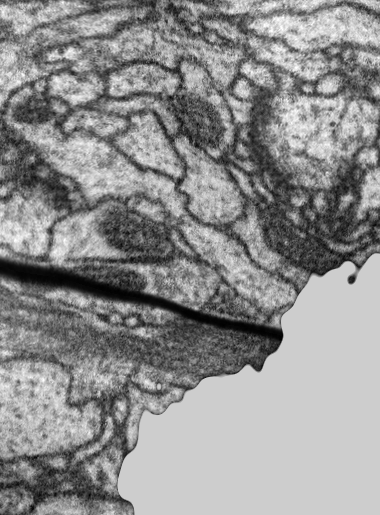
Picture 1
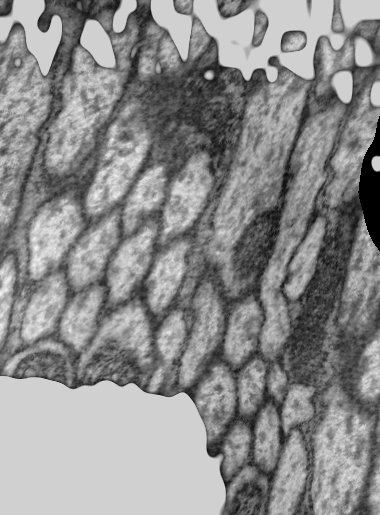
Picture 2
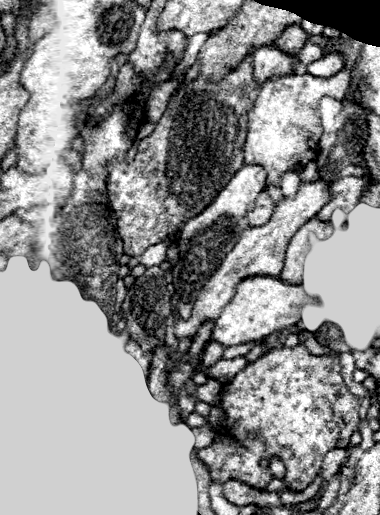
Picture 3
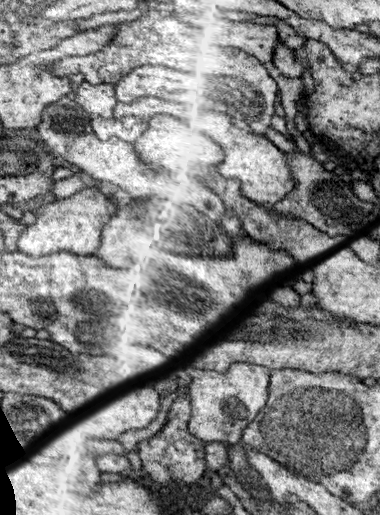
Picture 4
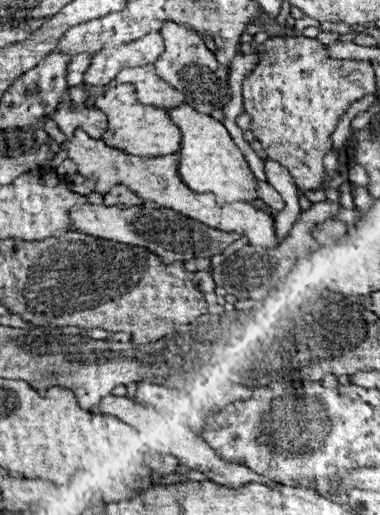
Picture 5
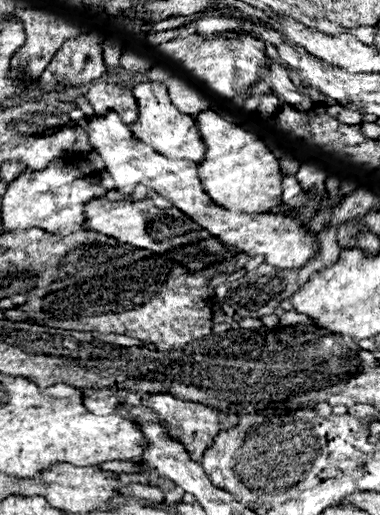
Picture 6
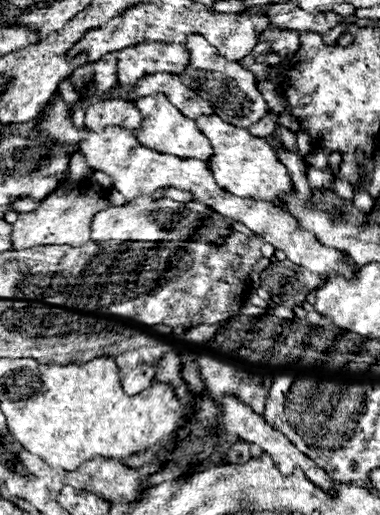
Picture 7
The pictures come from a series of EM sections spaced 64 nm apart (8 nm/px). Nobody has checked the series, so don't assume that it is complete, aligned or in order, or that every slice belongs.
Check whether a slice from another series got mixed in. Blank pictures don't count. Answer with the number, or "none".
2

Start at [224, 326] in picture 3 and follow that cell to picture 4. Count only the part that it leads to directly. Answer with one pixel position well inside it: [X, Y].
[263, 173]

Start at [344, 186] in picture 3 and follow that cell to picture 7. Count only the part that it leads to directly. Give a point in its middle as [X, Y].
[102, 113]

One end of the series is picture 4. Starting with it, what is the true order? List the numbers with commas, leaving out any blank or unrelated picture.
4, 1, 7, 6, 5, 3

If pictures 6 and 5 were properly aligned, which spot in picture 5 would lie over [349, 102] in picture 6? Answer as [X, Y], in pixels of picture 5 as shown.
[327, 21]

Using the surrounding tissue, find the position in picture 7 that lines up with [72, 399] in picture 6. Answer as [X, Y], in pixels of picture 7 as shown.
[108, 377]

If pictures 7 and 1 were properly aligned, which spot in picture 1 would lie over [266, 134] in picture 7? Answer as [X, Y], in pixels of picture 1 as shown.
[237, 169]

